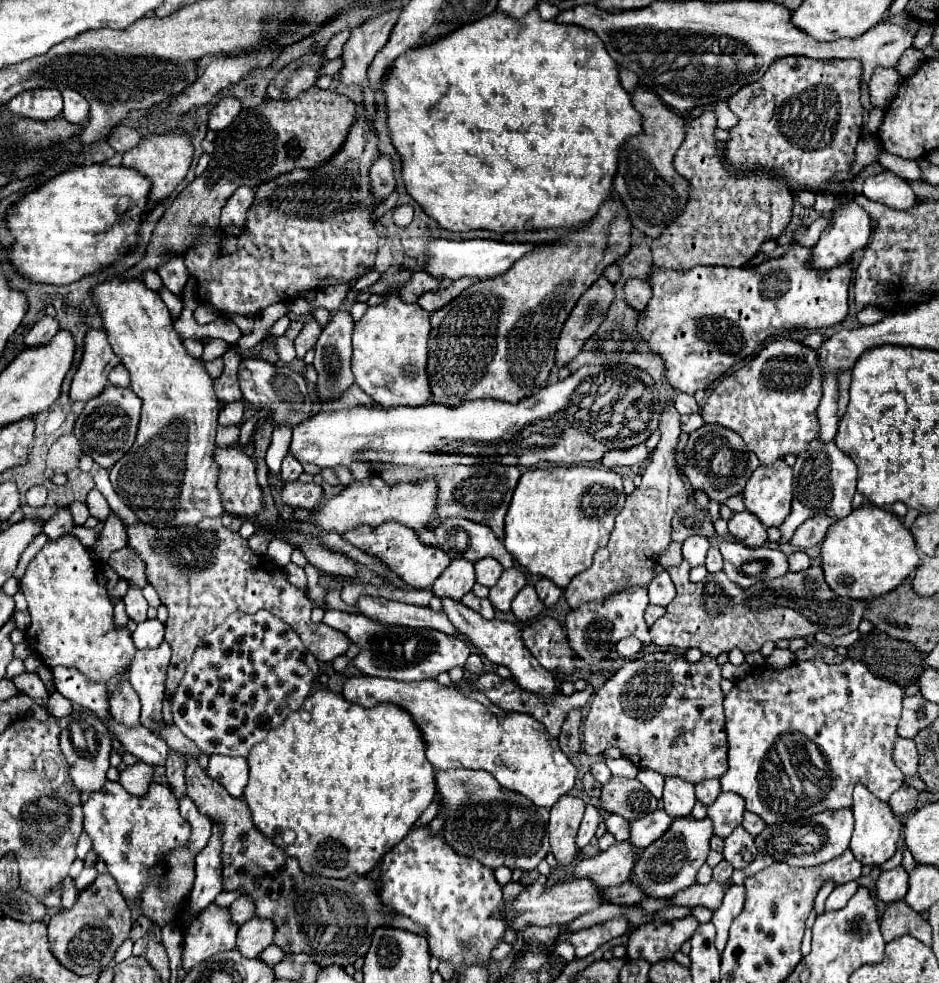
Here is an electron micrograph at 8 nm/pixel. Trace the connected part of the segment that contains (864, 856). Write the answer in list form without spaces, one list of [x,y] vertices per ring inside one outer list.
[[[857,783],[853,789],[851,811],[855,815],[855,831],[853,831],[849,849],[853,851],[855,859],[861,861],[863,865],[881,865],[883,861],[891,859],[899,847],[901,823],[895,819],[893,811],[887,807],[887,803],[877,799],[865,785]]]

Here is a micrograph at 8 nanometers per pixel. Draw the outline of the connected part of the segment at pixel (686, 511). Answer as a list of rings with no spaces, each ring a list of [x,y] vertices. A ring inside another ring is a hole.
[[[687,503],[679,507],[671,519],[671,539],[673,541],[683,543],[691,535],[703,535],[707,539],[715,535],[709,513],[701,509],[697,503]]]

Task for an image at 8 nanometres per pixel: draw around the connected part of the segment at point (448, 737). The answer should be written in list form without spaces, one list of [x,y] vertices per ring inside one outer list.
[[[359,675],[349,677],[343,683],[341,695],[349,703],[361,707],[373,707],[375,703],[403,707],[423,735],[427,747],[425,757],[433,769],[465,767],[489,771],[505,789],[521,793],[537,807],[547,809],[575,785],[575,765],[561,751],[557,739],[551,737],[537,719],[525,713],[501,711],[479,691],[473,691],[473,697],[465,697],[459,689],[443,687],[433,679],[401,683],[395,679]]]

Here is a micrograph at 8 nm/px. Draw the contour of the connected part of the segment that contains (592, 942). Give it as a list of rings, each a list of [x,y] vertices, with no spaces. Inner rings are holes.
[[[613,917],[613,919],[605,921],[605,923],[581,929],[577,933],[561,934],[556,939],[555,945],[559,941],[571,941],[573,947],[575,947],[575,957],[583,959],[583,957],[591,955],[603,943],[607,943],[607,941],[611,941],[615,937],[621,937],[627,931],[627,927],[629,927],[629,921],[625,917]]]

